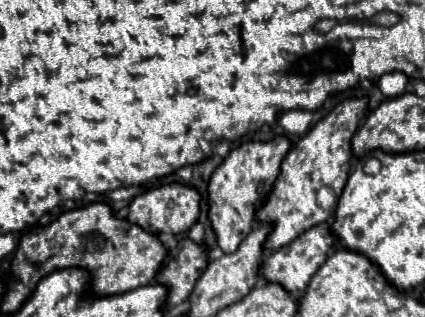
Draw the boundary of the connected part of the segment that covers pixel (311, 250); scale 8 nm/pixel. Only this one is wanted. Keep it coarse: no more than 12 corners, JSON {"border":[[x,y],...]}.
{"border":[[319,224],[263,260],[263,278],[303,294],[337,240]]}

